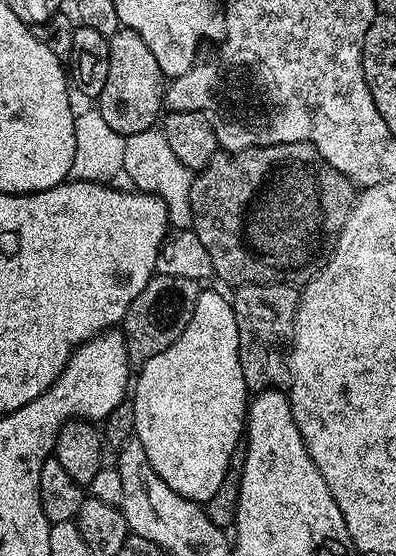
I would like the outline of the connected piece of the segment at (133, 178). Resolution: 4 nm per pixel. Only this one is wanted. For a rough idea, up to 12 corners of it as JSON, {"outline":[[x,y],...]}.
{"outline":[[154,126],[125,137],[122,173],[192,229],[194,173]]}

